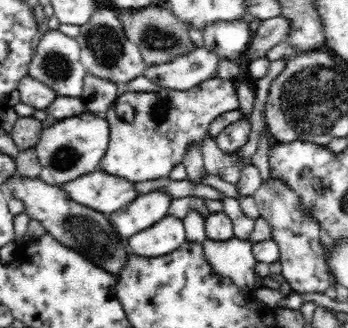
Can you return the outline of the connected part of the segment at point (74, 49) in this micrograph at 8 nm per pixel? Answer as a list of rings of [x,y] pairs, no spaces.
[[[50,28],[40,36],[27,75],[52,89],[56,96],[80,98],[84,91],[84,79],[90,74],[81,63],[80,42],[58,28]]]

